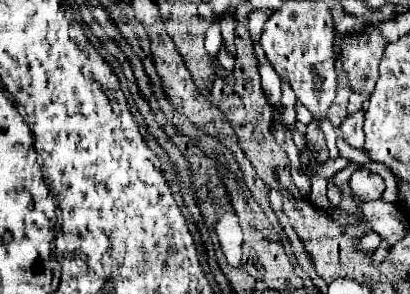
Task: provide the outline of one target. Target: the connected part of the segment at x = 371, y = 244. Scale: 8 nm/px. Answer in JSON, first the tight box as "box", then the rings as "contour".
{"box":[358,230,382,254],"contour":[[[368,230],[368,232],[360,238],[360,242],[358,242],[358,250],[366,252],[366,254],[372,254],[372,252],[376,252],[376,250],[380,248],[380,242],[382,242],[382,236],[376,234],[376,232],[372,232],[372,230]]]}

